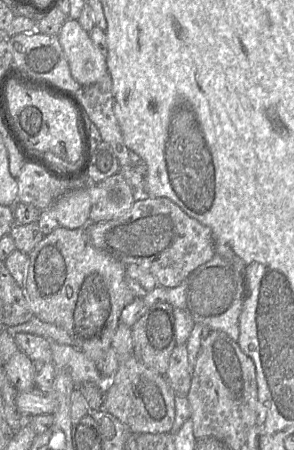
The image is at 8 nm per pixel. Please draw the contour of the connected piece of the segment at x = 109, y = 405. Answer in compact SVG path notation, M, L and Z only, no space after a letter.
M134 355L119 364L118 370L110 382L110 387L104 393L103 408L106 412L127 425L134 434L169 433L175 421L175 393L166 378L146 367Z

